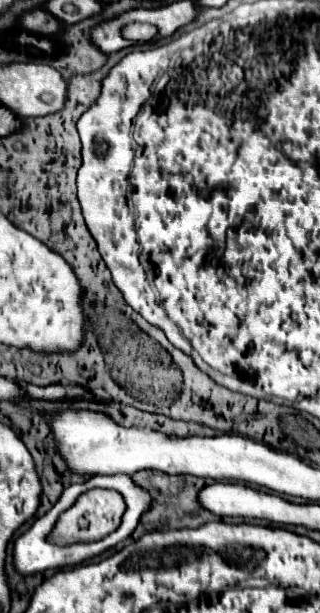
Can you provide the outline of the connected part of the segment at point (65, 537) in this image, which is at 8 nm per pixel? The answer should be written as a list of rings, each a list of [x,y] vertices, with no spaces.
[[[110,489],[86,491],[80,495],[80,499],[70,509],[66,509],[58,517],[58,521],[50,533],[50,543],[66,547],[66,545],[74,545],[74,543],[98,541],[98,539],[110,535],[114,529],[118,529],[124,509],[126,509],[126,503],[122,501],[122,497]]]

